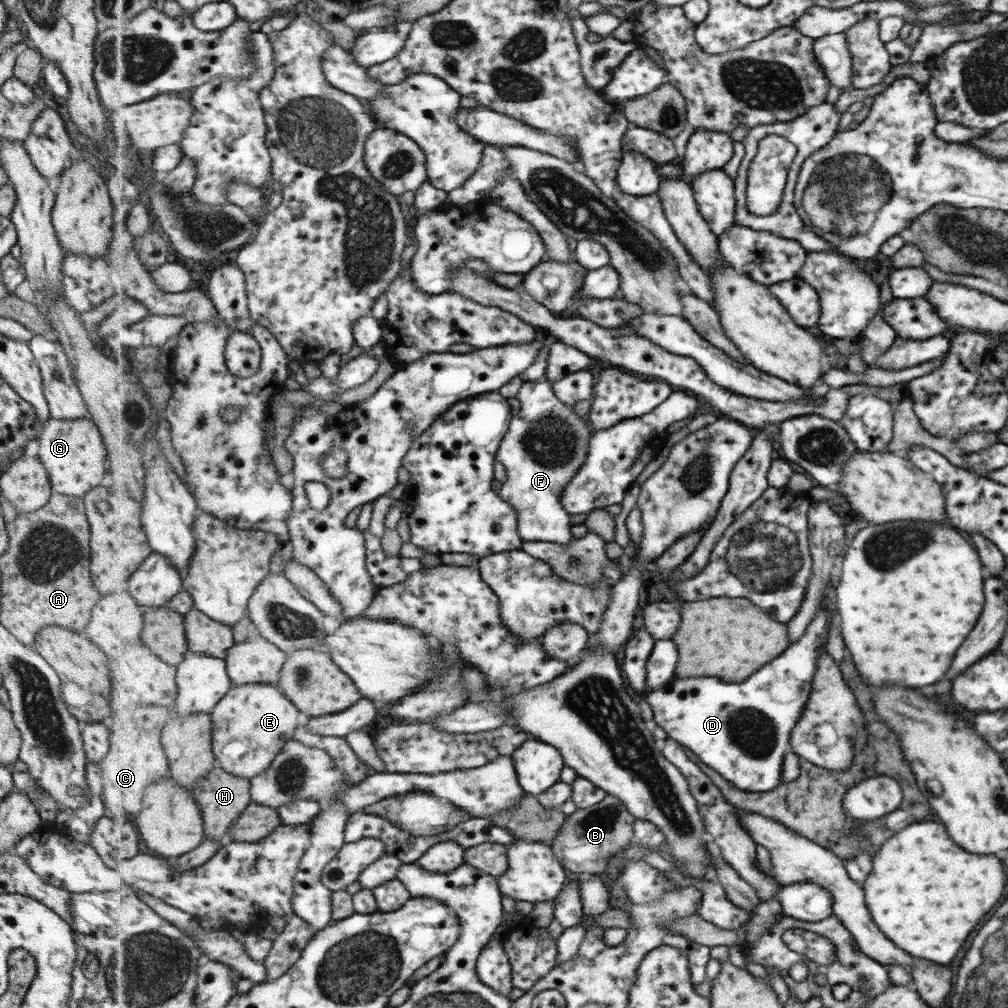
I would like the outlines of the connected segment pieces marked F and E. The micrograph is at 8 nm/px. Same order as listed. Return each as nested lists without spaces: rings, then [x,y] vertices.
[[[549,380],[525,381],[515,397],[519,400],[521,409],[512,418],[507,437],[503,438],[498,450],[497,458],[507,472],[507,480],[498,493],[503,500],[510,501],[518,509],[518,533],[524,541],[533,539],[564,545],[574,543],[577,538],[574,538],[573,526],[569,523],[571,513],[567,512],[561,496],[567,484],[581,472],[583,463],[586,463],[587,455],[589,455],[590,438],[593,432],[589,432],[587,428],[587,415],[578,417],[573,412],[573,406],[559,400]]]
[[[263,683],[233,684],[211,715],[214,721],[213,747],[218,765],[233,776],[247,780],[253,780],[271,768],[286,742],[294,738],[303,717],[285,692],[279,692],[276,685]]]

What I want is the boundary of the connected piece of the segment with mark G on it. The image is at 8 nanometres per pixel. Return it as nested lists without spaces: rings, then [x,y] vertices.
[[[48,417],[37,440],[37,457],[45,467],[51,493],[81,497],[107,482],[106,449],[91,418],[57,420]]]

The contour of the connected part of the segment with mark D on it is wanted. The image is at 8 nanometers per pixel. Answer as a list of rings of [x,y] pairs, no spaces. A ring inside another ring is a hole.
[[[828,583],[812,621],[798,641],[789,643],[779,655],[779,660],[773,660],[767,668],[761,668],[761,672],[755,672],[755,676],[743,684],[725,684],[719,678],[673,678],[671,682],[665,681],[659,688],[647,693],[647,702],[653,708],[653,720],[666,731],[668,738],[690,749],[705,765],[719,772],[735,787],[746,792],[770,792],[779,787],[781,760],[784,759],[783,754],[790,750],[790,732],[807,702],[819,656],[818,648],[825,645],[827,638],[829,612],[825,609],[825,600],[826,594],[831,594],[833,589]]]

